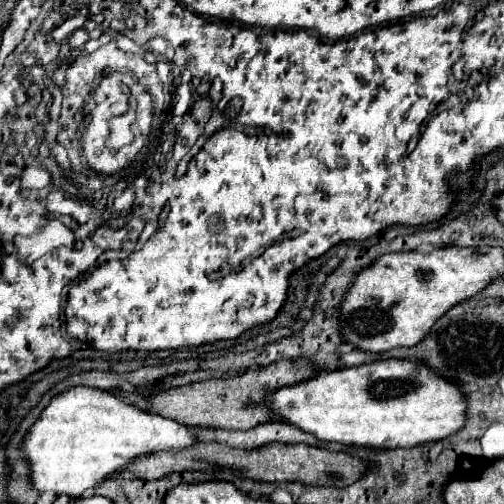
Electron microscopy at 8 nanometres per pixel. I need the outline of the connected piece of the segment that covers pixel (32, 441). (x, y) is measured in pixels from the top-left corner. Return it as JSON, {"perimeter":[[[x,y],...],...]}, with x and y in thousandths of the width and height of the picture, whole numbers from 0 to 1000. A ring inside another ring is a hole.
{"perimeter":[[[145,768],[121,780],[117,788],[109,788],[97,800],[97,808],[81,819],[77,835],[62,847],[62,855],[46,875],[46,899],[58,911],[62,954],[73,974],[81,978],[109,974],[117,982],[161,986],[169,978],[181,978],[181,970],[188,970],[192,958],[240,938],[272,907],[300,903],[312,895],[359,895],[359,891],[375,891],[387,879],[391,867],[383,863],[383,855],[343,831],[272,812],[268,804],[240,796],[204,772]]]}

